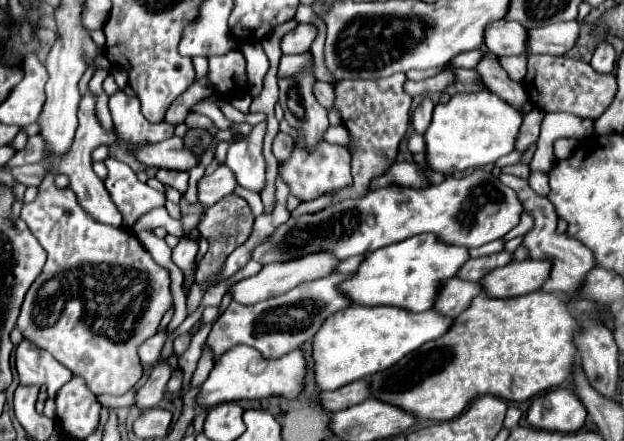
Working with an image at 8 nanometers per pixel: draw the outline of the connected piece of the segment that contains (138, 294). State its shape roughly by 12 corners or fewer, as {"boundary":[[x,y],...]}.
{"boundary":[[45,174],[21,220],[47,252],[17,320],[93,394],[143,376],[173,304],[131,230]]}

